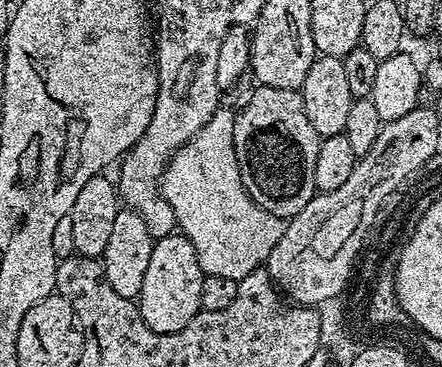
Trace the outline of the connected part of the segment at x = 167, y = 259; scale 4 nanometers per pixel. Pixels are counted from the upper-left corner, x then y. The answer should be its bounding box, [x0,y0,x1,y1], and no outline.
[137,232,204,334]

